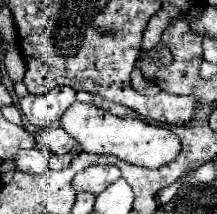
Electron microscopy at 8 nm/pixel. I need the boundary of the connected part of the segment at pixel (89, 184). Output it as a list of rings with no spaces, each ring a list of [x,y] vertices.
[[[88,166],[86,170],[74,176],[72,188],[76,192],[100,194],[118,178],[120,178],[120,170],[116,166]]]

